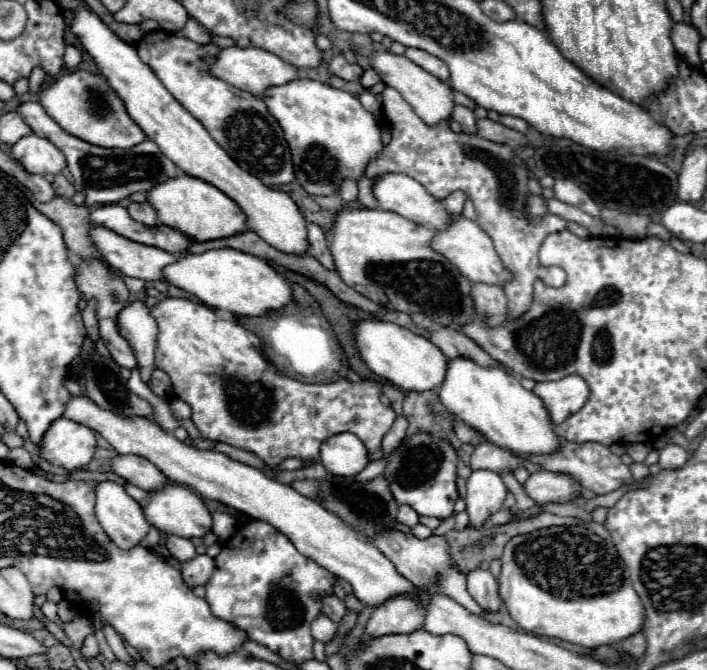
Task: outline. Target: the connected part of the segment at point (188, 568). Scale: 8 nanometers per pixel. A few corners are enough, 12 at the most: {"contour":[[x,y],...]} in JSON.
{"contour":[[208,554],[182,562],[190,588],[206,584],[214,572]]}

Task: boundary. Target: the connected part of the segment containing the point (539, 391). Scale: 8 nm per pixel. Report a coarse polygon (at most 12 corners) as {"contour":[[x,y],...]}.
{"contour":[[574,374],[538,382],[544,402],[552,424],[578,412],[590,396]]}

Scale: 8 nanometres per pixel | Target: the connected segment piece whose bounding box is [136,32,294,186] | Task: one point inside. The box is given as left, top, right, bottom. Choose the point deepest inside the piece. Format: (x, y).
(239, 122)

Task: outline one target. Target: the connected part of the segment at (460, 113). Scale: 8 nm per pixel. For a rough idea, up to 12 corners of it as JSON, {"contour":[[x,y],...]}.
{"contour":[[454,104],[452,118],[464,132],[476,134],[476,116],[470,108]]}

